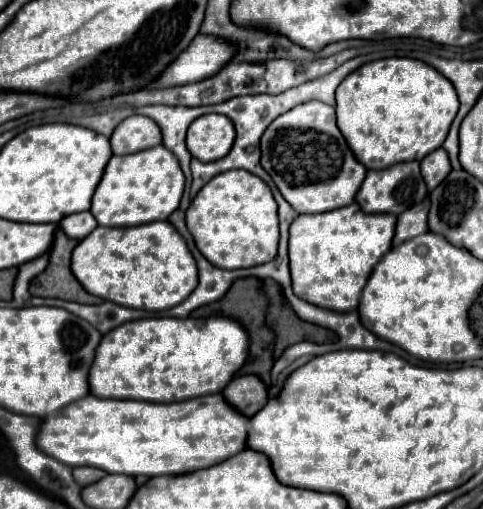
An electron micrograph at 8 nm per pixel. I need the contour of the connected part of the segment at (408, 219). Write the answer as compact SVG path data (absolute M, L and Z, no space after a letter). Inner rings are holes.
M422 201L420 205L414 205L412 209L404 211L398 217L398 225L396 225L396 235L394 235L394 247L410 241L412 237L418 237L420 233L428 231L428 209L430 209L430 201Z

